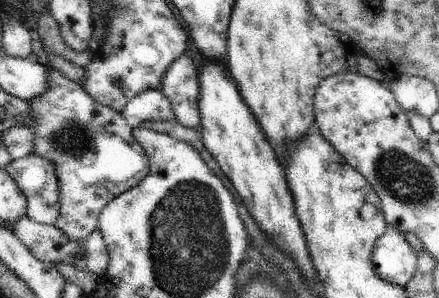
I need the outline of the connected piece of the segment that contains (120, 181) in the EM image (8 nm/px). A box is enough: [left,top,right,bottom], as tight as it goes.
[28,69,148,243]

